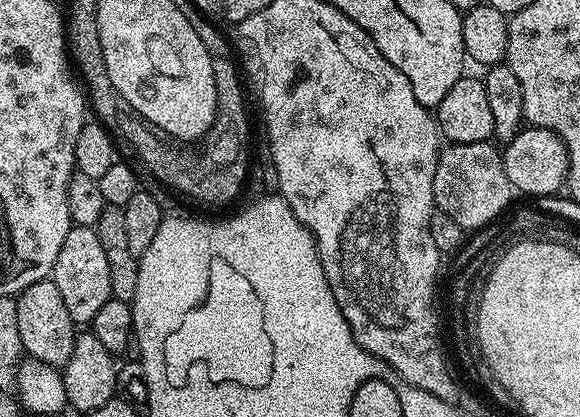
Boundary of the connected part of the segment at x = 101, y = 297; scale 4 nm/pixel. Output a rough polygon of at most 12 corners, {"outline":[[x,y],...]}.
{"outline":[[72,227],[50,278],[73,324],[113,299],[95,227]]}

